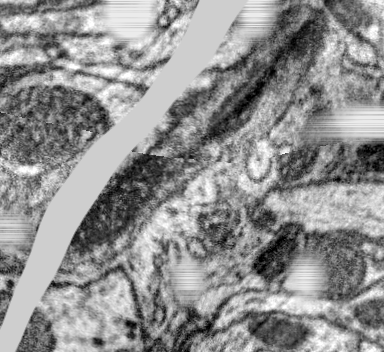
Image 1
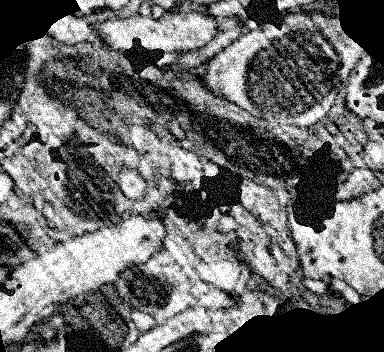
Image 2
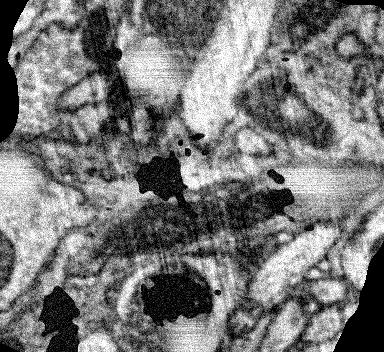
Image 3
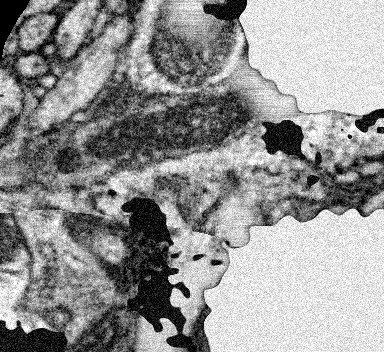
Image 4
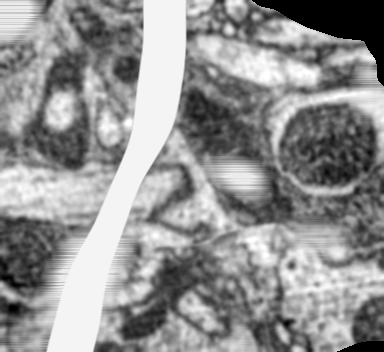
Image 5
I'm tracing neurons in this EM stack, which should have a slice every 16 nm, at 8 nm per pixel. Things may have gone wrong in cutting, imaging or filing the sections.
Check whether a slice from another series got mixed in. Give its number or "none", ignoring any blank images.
none

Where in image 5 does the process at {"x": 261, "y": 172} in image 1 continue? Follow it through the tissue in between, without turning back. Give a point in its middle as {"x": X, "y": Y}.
{"x": 109, "y": 123}

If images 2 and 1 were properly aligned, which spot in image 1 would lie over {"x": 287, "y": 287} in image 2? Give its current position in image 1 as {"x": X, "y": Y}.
{"x": 164, "y": 348}

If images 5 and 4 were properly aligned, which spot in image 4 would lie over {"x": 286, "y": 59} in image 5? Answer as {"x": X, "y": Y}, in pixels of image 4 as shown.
{"x": 97, "y": 42}

